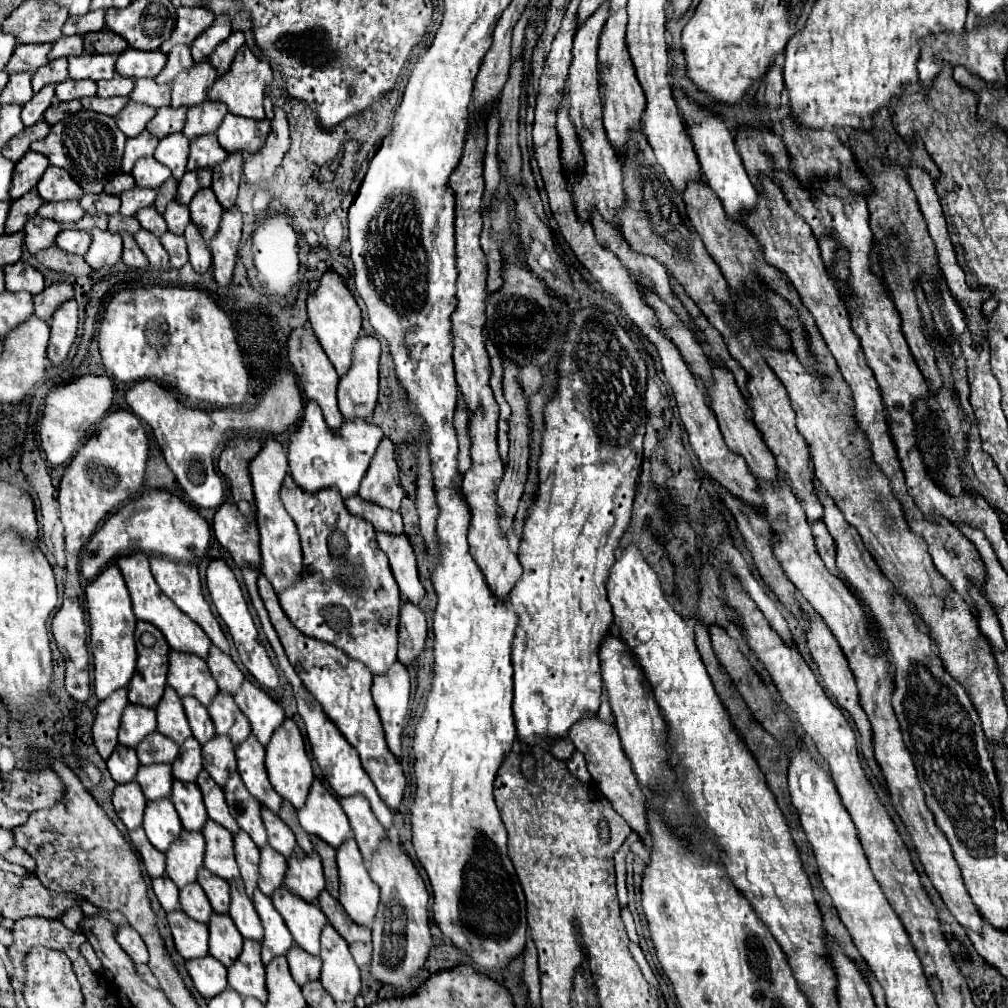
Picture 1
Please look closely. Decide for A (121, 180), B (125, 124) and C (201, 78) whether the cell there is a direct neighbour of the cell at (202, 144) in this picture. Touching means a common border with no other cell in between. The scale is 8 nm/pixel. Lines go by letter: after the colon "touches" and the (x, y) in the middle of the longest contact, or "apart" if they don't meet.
A: apart
B: apart
C: apart

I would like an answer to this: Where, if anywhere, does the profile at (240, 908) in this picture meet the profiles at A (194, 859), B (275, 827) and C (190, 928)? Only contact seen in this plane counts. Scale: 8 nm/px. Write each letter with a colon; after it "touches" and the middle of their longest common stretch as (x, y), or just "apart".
A: apart
B: apart
C: apart

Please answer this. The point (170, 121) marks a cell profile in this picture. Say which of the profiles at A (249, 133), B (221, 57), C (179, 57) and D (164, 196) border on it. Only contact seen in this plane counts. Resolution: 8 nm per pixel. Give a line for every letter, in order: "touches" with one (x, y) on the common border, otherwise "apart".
A: apart
B: apart
C: apart
D: apart

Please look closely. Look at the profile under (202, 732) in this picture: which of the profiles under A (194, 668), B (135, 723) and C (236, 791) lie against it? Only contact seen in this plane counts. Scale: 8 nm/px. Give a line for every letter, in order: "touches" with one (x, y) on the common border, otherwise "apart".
A: touches (196, 698)
B: apart
C: apart

